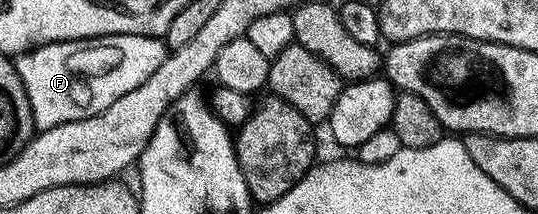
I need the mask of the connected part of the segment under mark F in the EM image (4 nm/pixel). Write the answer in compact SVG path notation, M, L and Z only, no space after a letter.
M107 35L78 41L53 41L16 58L17 74L27 91L38 130L99 115L139 83L147 83L159 71L167 55L166 42L147 35Z

